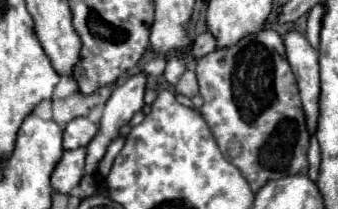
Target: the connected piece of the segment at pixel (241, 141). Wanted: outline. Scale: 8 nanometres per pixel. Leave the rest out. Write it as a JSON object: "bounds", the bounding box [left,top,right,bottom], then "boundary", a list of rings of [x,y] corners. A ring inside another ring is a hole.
{"bounds":[195,29,309,193],"boundary":[[[263,29],[257,35],[243,39],[233,49],[217,49],[201,57],[195,65],[195,75],[199,83],[199,95],[205,101],[199,113],[213,131],[215,141],[225,159],[241,171],[241,175],[249,181],[253,193],[257,193],[267,181],[307,173],[309,131],[305,127],[305,115],[301,109],[297,81],[287,63],[285,45],[277,31]]]}

